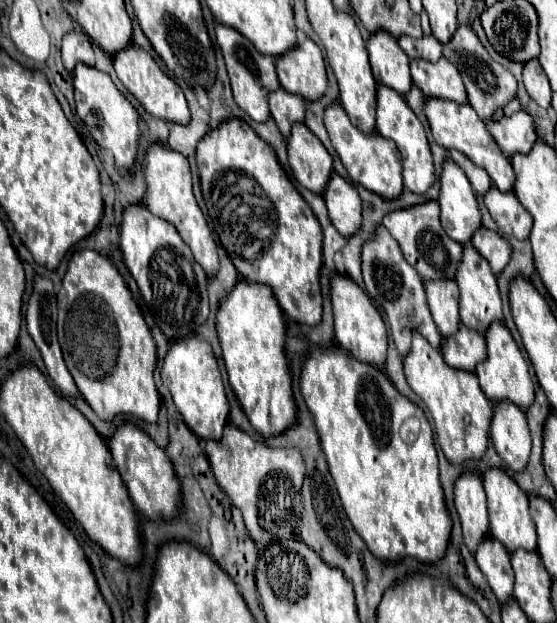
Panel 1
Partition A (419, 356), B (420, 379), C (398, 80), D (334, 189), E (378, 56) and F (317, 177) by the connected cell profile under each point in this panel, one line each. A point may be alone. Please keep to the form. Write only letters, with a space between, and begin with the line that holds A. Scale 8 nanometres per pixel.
A B
C E
D
F

